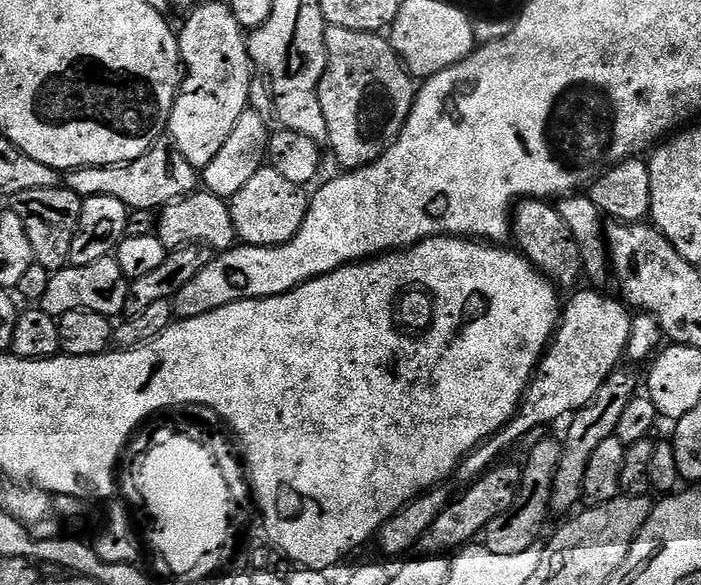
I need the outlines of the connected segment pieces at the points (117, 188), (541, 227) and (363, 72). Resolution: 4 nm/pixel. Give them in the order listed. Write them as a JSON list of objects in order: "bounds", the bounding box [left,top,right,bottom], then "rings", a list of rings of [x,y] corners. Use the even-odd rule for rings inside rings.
[{"bounds":[66,142,198,212],"rings":[[[158,142],[142,158],[129,164],[107,164],[105,168],[73,168],[67,173],[66,186],[80,197],[105,196],[118,198],[130,210],[152,212],[190,196],[198,188],[198,169],[190,166],[186,158],[171,143]]]},{"bounds":[510,198,582,285],"rings":[[[525,198],[519,201],[510,212],[510,232],[514,240],[516,236],[515,247],[537,272],[557,285],[572,284],[582,276],[580,251],[571,230],[562,222],[555,207],[546,204],[549,203],[540,198]]]},{"bounds":[318,27,418,169],"rings":[[[329,27],[324,33],[324,45],[328,48],[328,61],[318,91],[328,131],[326,144],[327,147],[332,147],[341,169],[365,168],[384,153],[386,141],[400,132],[399,123],[376,124],[380,120],[380,104],[372,100],[371,94],[368,93],[372,80],[376,80],[380,88],[400,87],[401,117],[410,114],[418,88],[413,77],[401,67],[397,57],[389,51],[389,41],[383,35]]]}]

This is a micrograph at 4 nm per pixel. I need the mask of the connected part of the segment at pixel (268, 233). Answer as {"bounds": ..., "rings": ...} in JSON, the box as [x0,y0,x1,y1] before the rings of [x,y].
{"bounds":[228,166,309,248],"rings":[[[265,166],[234,194],[229,203],[228,209],[234,222],[236,239],[241,245],[249,244],[259,248],[273,248],[282,246],[298,234],[302,222],[308,213],[309,197],[304,196],[305,189],[301,185],[289,182],[282,178],[278,170],[271,166]]]}

